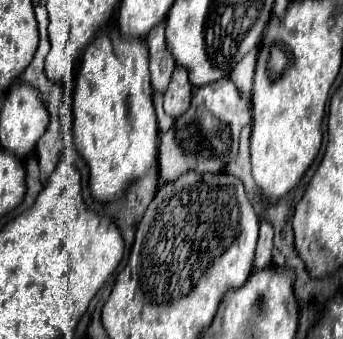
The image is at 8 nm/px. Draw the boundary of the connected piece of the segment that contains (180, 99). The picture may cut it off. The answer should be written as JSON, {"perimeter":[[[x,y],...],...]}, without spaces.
{"perimeter":[[[174,69],[172,81],[168,85],[168,91],[164,93],[164,109],[170,117],[180,117],[188,109],[192,101],[192,85],[188,79],[186,69]]]}

